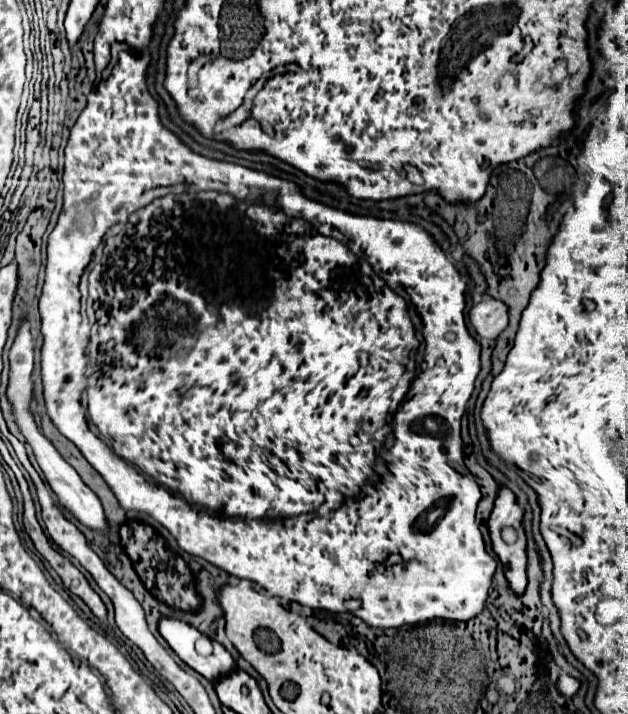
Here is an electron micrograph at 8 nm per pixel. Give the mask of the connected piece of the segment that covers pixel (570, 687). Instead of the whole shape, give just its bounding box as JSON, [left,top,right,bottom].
[557,675,581,697]

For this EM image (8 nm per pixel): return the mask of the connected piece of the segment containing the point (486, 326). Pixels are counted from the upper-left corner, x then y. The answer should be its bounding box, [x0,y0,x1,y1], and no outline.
[469,297,509,339]

